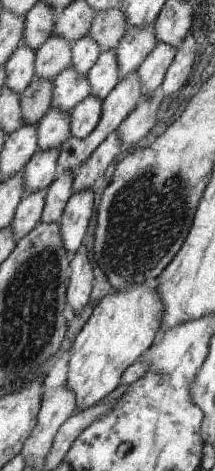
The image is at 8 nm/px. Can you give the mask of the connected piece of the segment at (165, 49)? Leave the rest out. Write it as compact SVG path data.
M164 41L156 43L156 46L139 66L138 71L143 82L143 94L150 94L161 88L176 53L177 48L175 46Z

